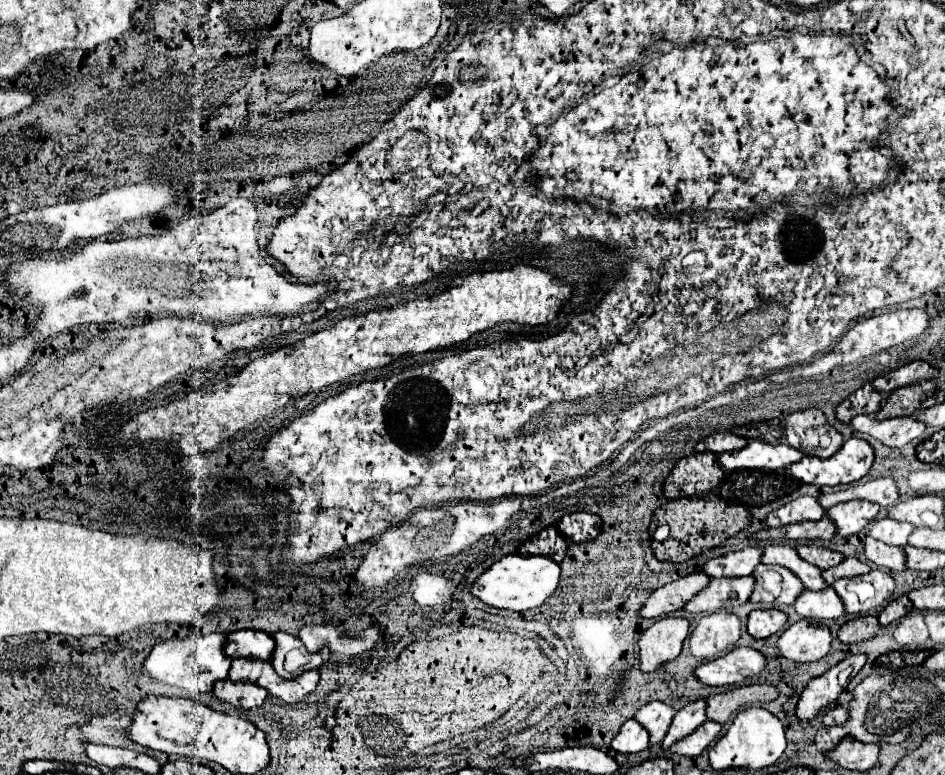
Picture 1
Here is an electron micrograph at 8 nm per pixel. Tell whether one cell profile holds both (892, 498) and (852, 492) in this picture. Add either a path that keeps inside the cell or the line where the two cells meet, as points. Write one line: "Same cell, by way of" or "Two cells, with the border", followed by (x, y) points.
Same cell, by way of (890, 501)

